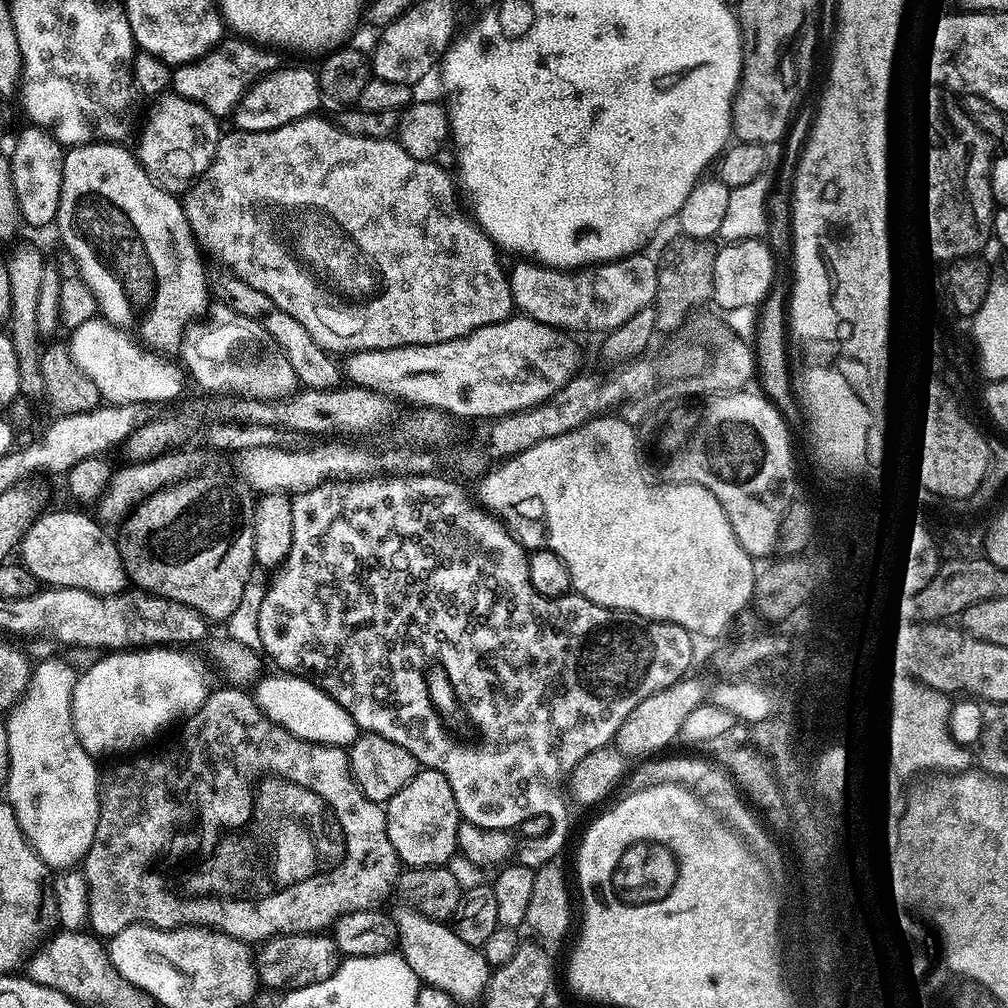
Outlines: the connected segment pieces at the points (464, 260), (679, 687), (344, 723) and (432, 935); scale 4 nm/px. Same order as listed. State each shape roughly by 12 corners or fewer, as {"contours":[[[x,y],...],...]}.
{"contours":[[[320,114],[183,193],[239,272],[330,272],[329,354],[513,315],[439,163]],[[685,675],[638,702],[614,737],[626,758],[652,758],[706,700]],[[264,677],[267,720],[311,744],[348,748],[360,729],[310,680]],[[407,906],[394,932],[407,971],[457,1002],[490,969],[447,923]]]}

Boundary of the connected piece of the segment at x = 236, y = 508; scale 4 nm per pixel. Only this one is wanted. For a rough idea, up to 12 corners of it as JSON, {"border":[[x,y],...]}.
{"border":[[220,468],[119,525],[125,577],[226,622],[254,571],[258,503]]}

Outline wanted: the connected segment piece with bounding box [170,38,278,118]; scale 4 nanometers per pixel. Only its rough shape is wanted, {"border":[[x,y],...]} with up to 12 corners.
{"border":[[221,39],[173,67],[173,93],[217,118],[278,67],[271,47]]}

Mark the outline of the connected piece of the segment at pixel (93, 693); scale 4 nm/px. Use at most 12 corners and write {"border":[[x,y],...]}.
{"border":[[180,646],[112,650],[81,671],[72,725],[128,752],[206,702]]}

